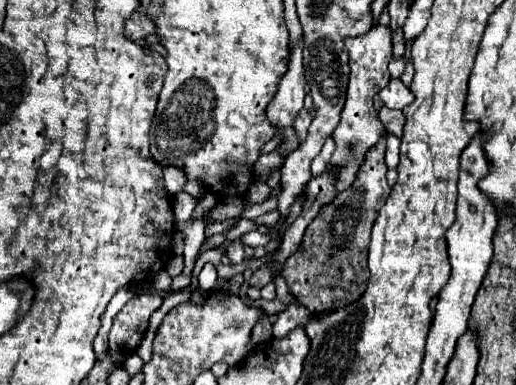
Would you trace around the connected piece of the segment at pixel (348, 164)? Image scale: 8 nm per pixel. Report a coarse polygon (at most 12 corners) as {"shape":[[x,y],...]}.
{"shape":[[389,26],[347,38],[351,74],[333,132],[347,190],[385,128],[373,98],[391,80]]}

